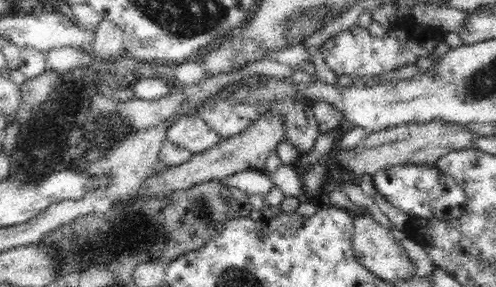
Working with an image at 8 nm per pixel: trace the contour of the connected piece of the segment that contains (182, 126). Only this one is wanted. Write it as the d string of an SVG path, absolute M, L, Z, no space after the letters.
M195 113L177 118L168 128L166 139L192 154L206 152L222 142L222 138Z

